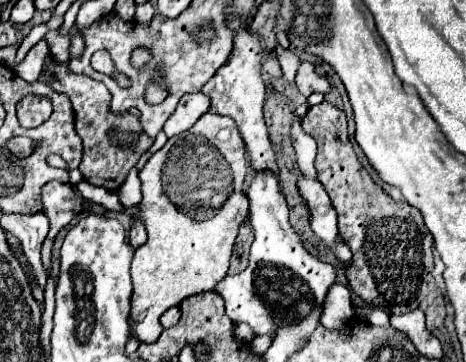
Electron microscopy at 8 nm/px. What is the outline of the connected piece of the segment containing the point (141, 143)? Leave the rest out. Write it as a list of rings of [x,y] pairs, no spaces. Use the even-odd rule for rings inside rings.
[[[52,57],[46,59],[44,69],[52,71],[56,77],[56,83],[52,83],[52,89],[66,93],[72,101],[74,125],[76,125],[76,131],[84,143],[84,155],[82,155],[82,163],[78,169],[82,171],[84,179],[90,185],[100,185],[100,187],[106,187],[108,191],[116,191],[124,183],[132,165],[138,163],[142,153],[154,141],[144,135],[140,119],[136,115],[124,113],[124,115],[116,117],[114,113],[108,113],[110,93],[100,81],[94,81],[84,75],[68,73],[68,69],[64,69],[64,65],[60,65]]]

